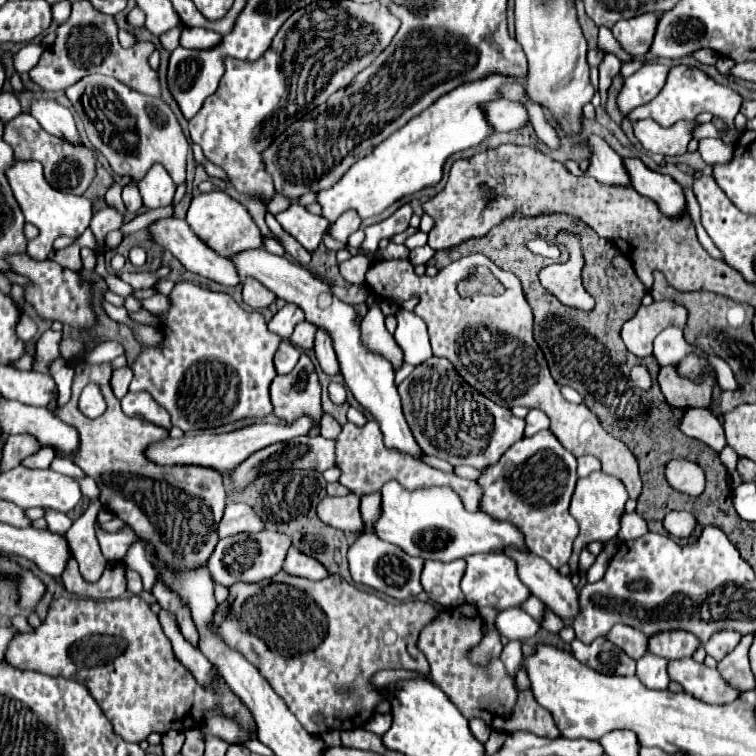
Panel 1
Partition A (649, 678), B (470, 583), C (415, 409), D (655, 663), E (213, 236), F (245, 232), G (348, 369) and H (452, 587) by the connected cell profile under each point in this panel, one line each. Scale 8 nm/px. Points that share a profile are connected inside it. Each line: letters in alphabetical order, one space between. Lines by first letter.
A D
B
C
E F
G
H

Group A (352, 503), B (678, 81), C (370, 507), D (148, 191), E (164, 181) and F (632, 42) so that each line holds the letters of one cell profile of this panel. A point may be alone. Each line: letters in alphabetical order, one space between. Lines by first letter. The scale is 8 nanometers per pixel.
A
B
C
D E
F

